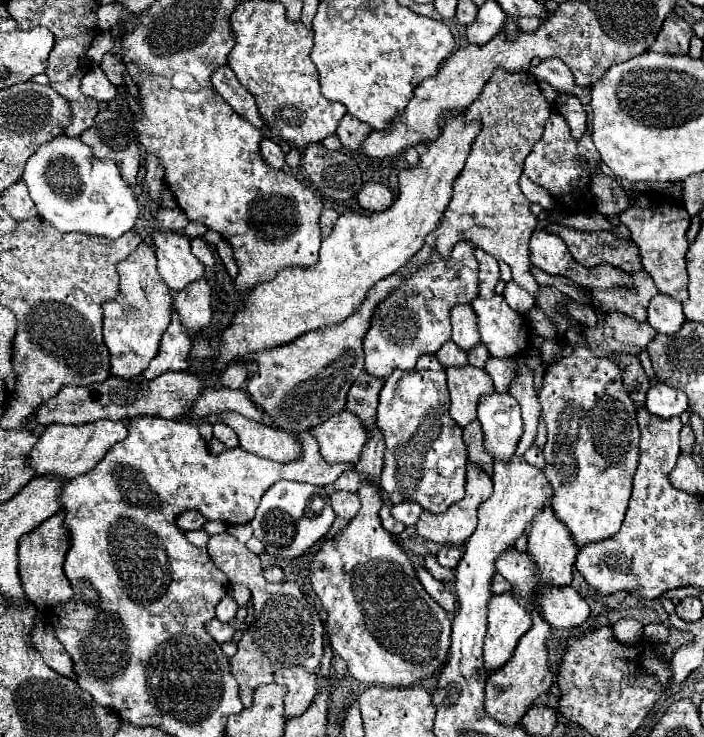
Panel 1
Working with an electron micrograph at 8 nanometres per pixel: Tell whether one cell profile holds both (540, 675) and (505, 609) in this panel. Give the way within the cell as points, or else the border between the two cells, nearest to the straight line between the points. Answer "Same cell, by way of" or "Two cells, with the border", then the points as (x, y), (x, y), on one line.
Two cells, with the border (489, 674), (504, 668), (504, 665), (512, 659), (520, 637), (527, 633), (528, 629), (532, 626), (532, 618), (527, 610), (528, 607)

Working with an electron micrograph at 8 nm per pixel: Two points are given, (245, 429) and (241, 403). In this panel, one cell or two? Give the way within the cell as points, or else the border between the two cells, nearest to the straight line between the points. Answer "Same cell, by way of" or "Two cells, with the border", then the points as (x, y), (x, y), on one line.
Two cells, with the border (217, 413), (220, 411), (235, 411), (235, 413), (244, 415), (247, 419), (259, 420), (264, 425), (275, 426)

